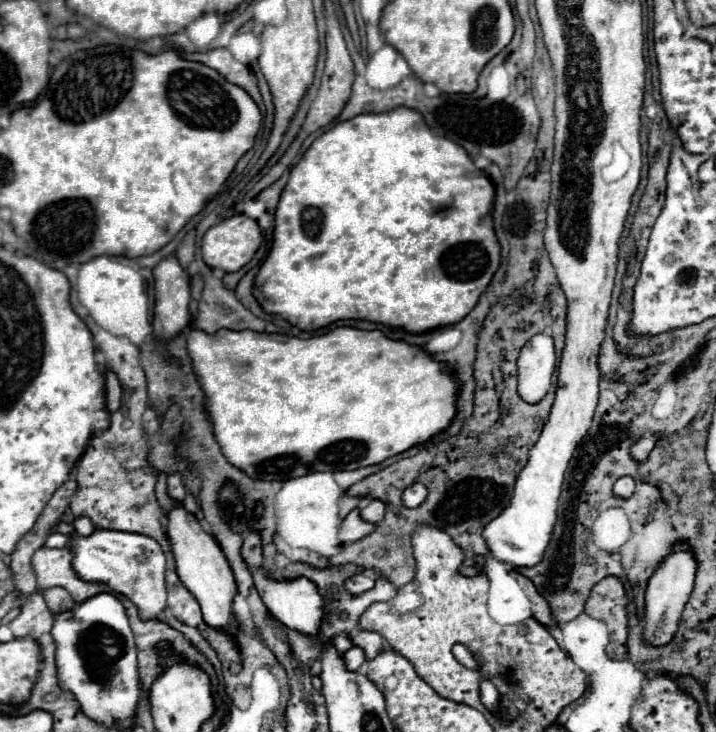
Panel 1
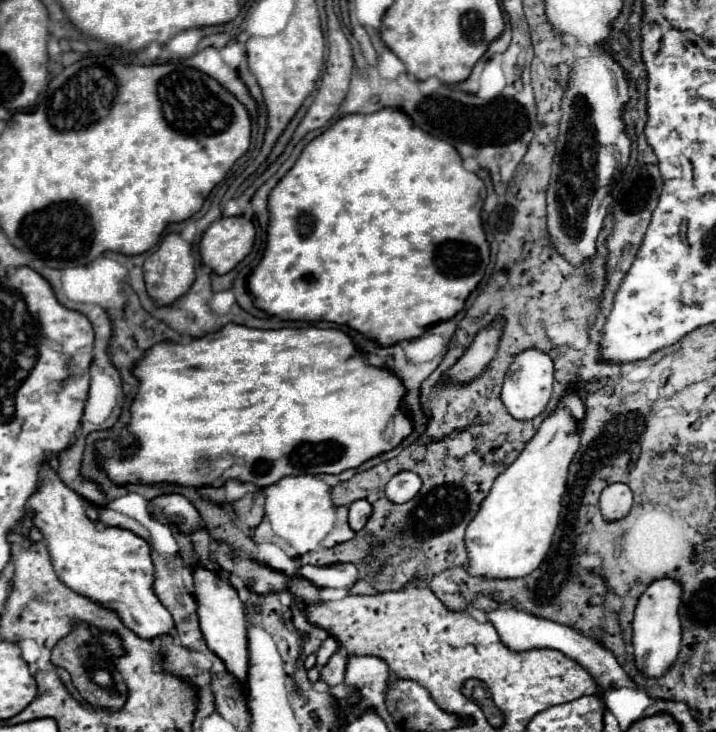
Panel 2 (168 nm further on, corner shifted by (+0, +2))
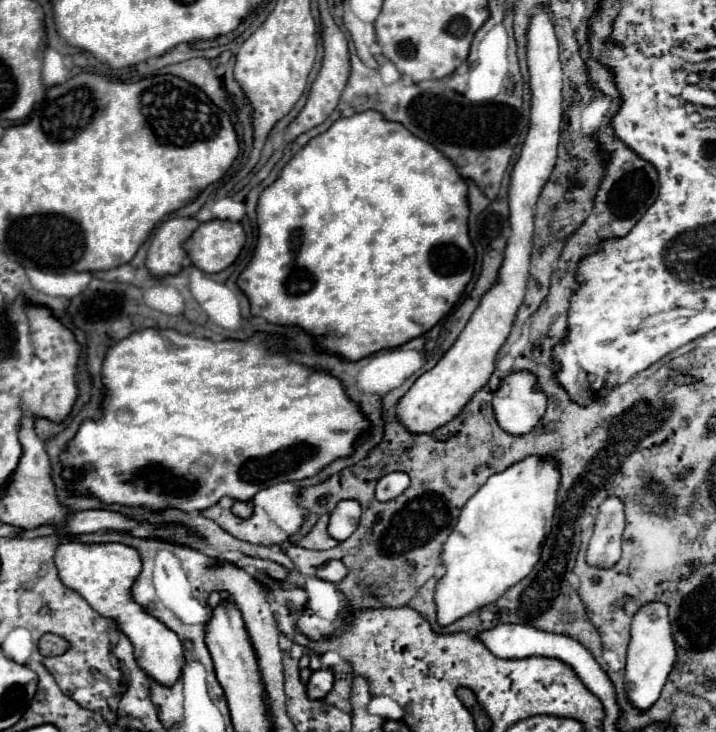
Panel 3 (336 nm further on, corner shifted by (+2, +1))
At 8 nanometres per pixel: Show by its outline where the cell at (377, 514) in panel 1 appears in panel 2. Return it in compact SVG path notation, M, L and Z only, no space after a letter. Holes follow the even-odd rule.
M356 500L354 504L350 504L350 514L348 514L348 518L350 518L352 530L356 530L356 532L362 530L362 528L366 526L370 514L372 514L370 502L366 502L366 500Z

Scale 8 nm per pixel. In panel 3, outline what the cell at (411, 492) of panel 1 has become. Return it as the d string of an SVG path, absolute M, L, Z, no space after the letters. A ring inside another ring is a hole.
M400 471L388 473L376 485L376 499L378 501L396 499L398 495L402 495L406 491L408 485L410 485L410 477L406 473L400 473Z

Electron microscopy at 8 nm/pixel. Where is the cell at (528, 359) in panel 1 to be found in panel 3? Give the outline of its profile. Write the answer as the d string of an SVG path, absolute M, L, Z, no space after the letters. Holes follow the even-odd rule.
M528 371L510 373L492 399L492 409L502 431L526 435L546 411L546 395L536 389L536 377Z

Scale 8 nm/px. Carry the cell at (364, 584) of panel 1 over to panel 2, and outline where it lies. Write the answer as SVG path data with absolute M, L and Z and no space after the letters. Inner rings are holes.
M332 564L332 566L302 566L300 574L322 588L344 588L350 590L358 582L358 568L354 564Z

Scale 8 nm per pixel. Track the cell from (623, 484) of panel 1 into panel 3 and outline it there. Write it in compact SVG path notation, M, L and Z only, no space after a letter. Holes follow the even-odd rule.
M608 497L598 511L598 521L586 551L586 563L608 569L620 561L620 545L624 531L624 505L616 497Z

